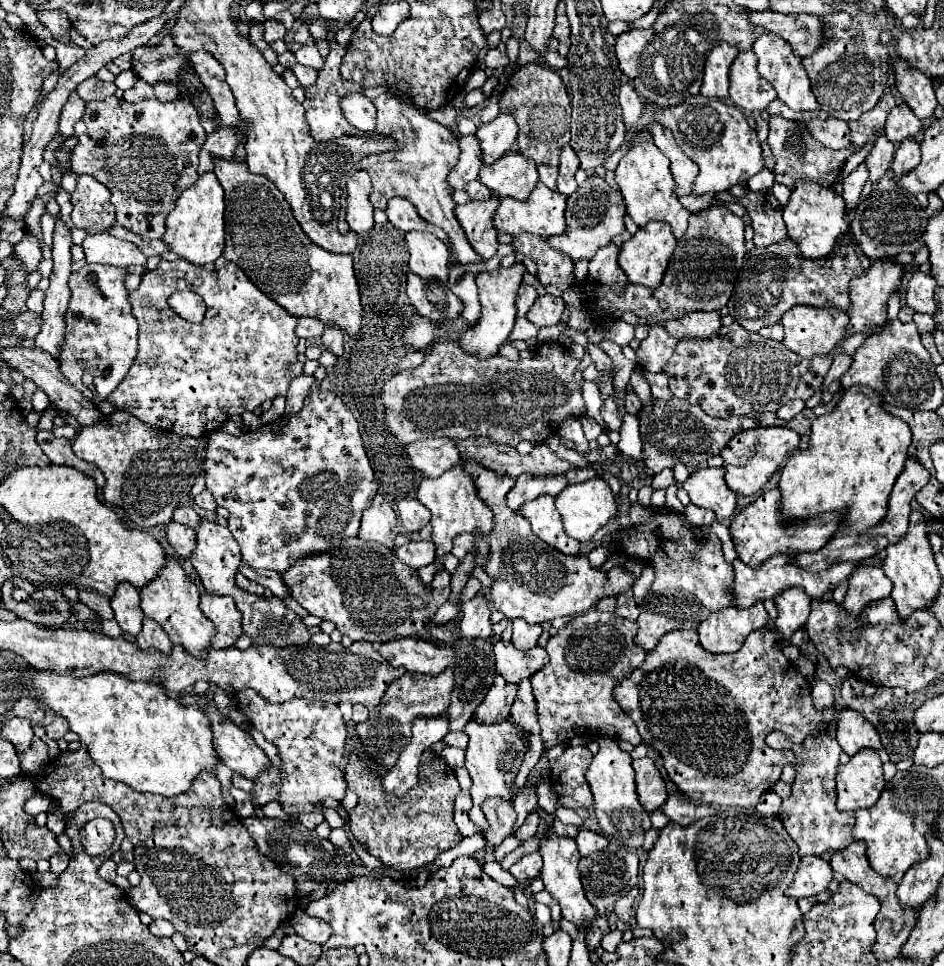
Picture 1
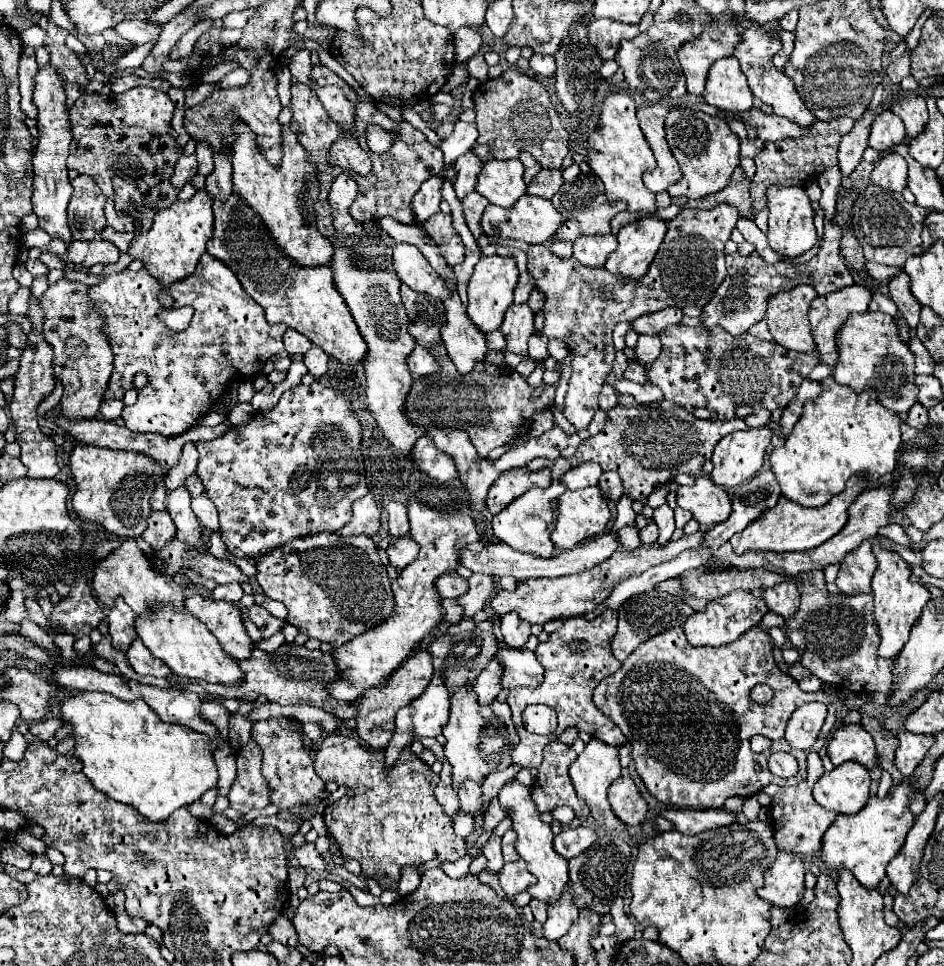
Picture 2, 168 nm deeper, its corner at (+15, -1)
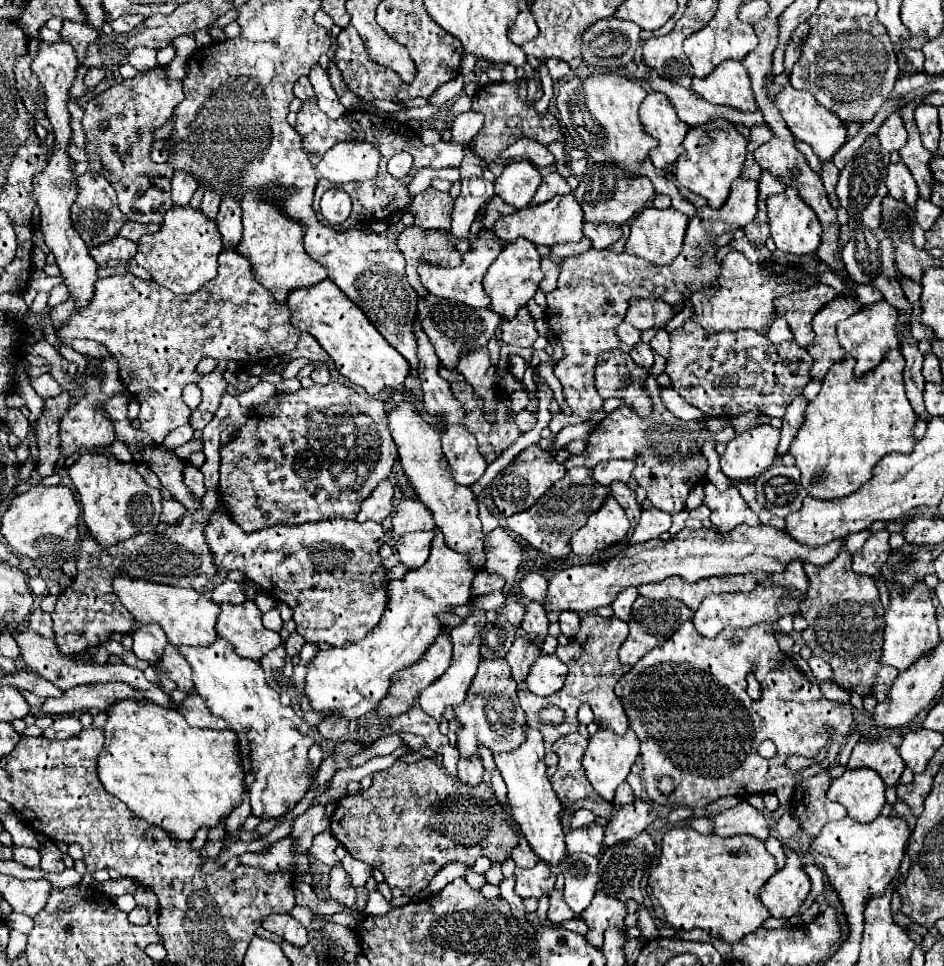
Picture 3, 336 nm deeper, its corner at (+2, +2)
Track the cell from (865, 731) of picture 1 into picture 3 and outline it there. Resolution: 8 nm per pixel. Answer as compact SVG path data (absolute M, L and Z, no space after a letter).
M862 738L850 754L848 768L872 768L888 786L892 786L898 784L906 766L898 750L886 738Z

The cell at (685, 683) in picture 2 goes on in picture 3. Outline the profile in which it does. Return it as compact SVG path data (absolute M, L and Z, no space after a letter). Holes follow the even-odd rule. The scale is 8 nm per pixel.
M686 622L686 624L682 624L662 646L658 646L658 648L650 650L646 656L642 656L642 658L632 666L632 670L630 670L628 674L624 674L624 676L618 680L618 684L616 684L614 690L616 690L616 696L622 700L622 706L624 706L624 710L626 710L630 728L632 728L632 730L636 732L636 736L640 738L642 780L644 780L644 784L646 784L646 792L648 792L650 800L654 800L654 802L658 802L658 804L686 806L686 808L692 808L692 810L694 810L694 808L706 808L708 804L712 804L712 802L716 802L718 798L724 798L724 796L748 798L748 796L752 796L752 794L774 792L774 790L778 790L780 786L798 786L802 780L806 780L806 778L810 778L810 776L816 776L816 774L822 772L824 768L830 768L830 766L832 766L832 762L836 760L836 756L838 756L838 752L840 752L840 746L844 744L846 736L850 734L852 722L854 722L854 718L852 718L852 706L850 706L850 704L842 704L842 702L828 700L828 698L822 694L820 686L818 686L816 682L806 680L806 678L798 672L798 668L794 666L792 658L780 652L778 642L776 642L776 638L774 638L774 628L772 628L772 624L758 624L758 626L754 626L754 628L744 628L744 630L742 630L742 628L740 628L740 630L726 630L726 632L718 634L716 638L710 640L710 638L704 638L702 634L698 634L692 622ZM736 638L738 638L738 644L734 644ZM750 672L756 676L756 680L758 680L760 686L762 686L762 698L760 698L760 700L750 700L750 696L746 694L746 676L748 676ZM828 728L832 728L834 734L830 734ZM766 738L774 740L776 748L778 748L776 756L770 758L770 760L766 760L766 758L762 758L762 756L758 754L758 746L760 746L760 742L766 740ZM822 748L828 748L828 756L826 756L826 760L824 760L822 764L812 764L808 770L804 770L804 772L800 772L800 774L792 774L792 772L784 766L784 760L786 760L788 754L800 754L800 756L814 758L814 756L818 756L818 752L820 752ZM662 776L670 776L672 782L674 782L674 792L672 792L670 796L664 796L664 794L658 790L658 782L660 782Z

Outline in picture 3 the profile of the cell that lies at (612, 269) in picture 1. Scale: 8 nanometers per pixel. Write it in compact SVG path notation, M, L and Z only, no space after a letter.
M584 222L584 234L592 240L592 248L596 250L608 250L612 244L616 244L622 238L620 226L612 226L612 224Z

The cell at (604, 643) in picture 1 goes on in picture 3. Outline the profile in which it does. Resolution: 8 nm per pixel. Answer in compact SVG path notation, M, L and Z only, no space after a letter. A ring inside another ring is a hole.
M586 614L580 622L580 630L578 634L566 644L566 646L558 646L556 648L556 656L568 666L568 676L564 680L564 686L562 690L558 690L556 694L548 696L548 698L540 698L540 696L534 696L532 692L528 690L520 690L518 696L520 696L520 706L522 710L526 712L526 720L528 720L528 726L538 730L542 736L544 736L544 748L546 748L546 756L544 756L544 764L546 766L554 766L558 764L556 758L552 758L552 744L562 738L564 734L570 734L570 732L576 732L576 710L580 704L590 704L592 712L594 712L594 722L598 724L598 728L610 728L614 730L616 734L626 734L628 730L628 720L626 720L626 714L624 714L624 708L618 700L618 696L614 694L614 684L620 680L622 674L626 674L630 670L628 664L620 664L618 660L618 648L620 644L626 640L628 636L628 622L624 620L618 620L616 616L612 618L602 618L598 614ZM546 704L556 704L558 708L562 708L566 712L566 720L556 726L556 730L552 730L552 726L544 726L536 720L536 714L540 708L544 708Z

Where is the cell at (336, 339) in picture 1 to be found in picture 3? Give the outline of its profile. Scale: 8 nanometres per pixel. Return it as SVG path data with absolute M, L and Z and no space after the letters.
M318 364L318 366L312 370L310 378L312 378L316 384L328 384L328 382L330 382L330 370L328 370L328 366L326 366L326 364Z

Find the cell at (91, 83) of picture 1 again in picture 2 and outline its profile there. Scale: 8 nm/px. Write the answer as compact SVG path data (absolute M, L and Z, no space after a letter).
M41 17L39 25L47 31L47 39L45 39L45 49L49 51L51 63L59 69L59 75L65 81L71 83L81 83L81 87L85 87L89 83L87 79L87 71L81 67L77 55L65 45L65 37L69 35L67 29L57 27L51 19Z

